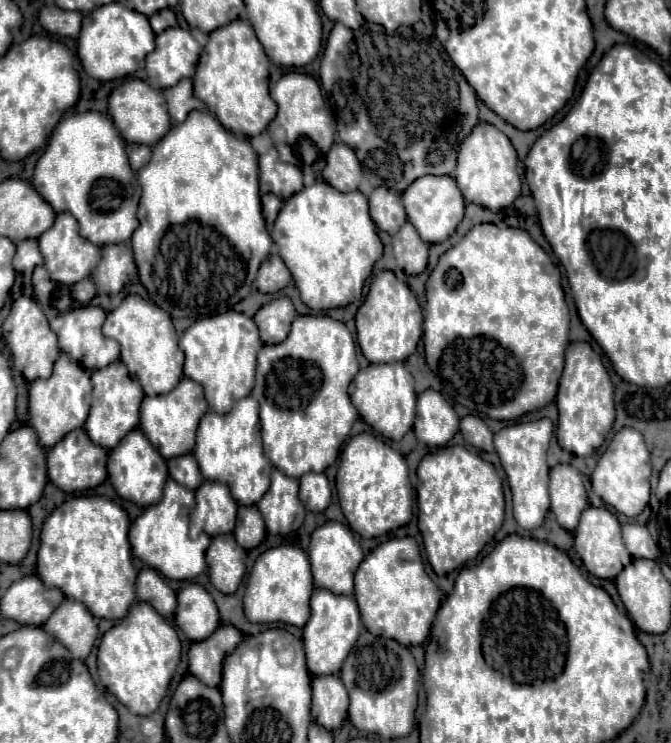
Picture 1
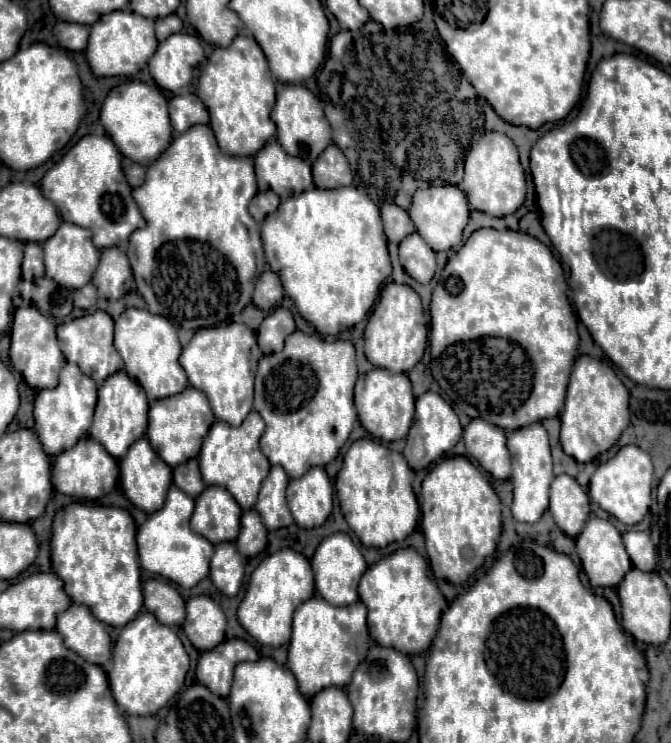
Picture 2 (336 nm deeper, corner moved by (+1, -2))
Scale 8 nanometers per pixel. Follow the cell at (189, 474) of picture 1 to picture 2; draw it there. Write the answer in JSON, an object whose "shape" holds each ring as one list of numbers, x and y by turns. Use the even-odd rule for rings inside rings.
{"shape":[[190,459,174,469,174,485,180,487,190,497,196,497,200,495,200,491,204,491,204,483,200,479,200,469,196,459]]}

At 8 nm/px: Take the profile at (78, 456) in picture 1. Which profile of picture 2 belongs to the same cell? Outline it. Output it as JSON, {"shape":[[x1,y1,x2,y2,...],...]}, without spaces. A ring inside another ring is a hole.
{"shape":[[82,437,74,447,68,451,62,451,54,459,52,467,52,485,56,491,70,495,70,497,80,497,80,499,100,499,106,493,112,491,112,487,118,481,118,461,100,447,92,437]]}

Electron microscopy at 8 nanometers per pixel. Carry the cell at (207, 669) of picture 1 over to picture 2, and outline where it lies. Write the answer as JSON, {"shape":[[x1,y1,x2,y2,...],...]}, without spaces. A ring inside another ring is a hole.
{"shape":[[226,639,220,647,200,653,196,665,196,679,206,685,214,695,228,697,232,685,232,671,236,663,248,659,256,661,258,651,244,639]]}

